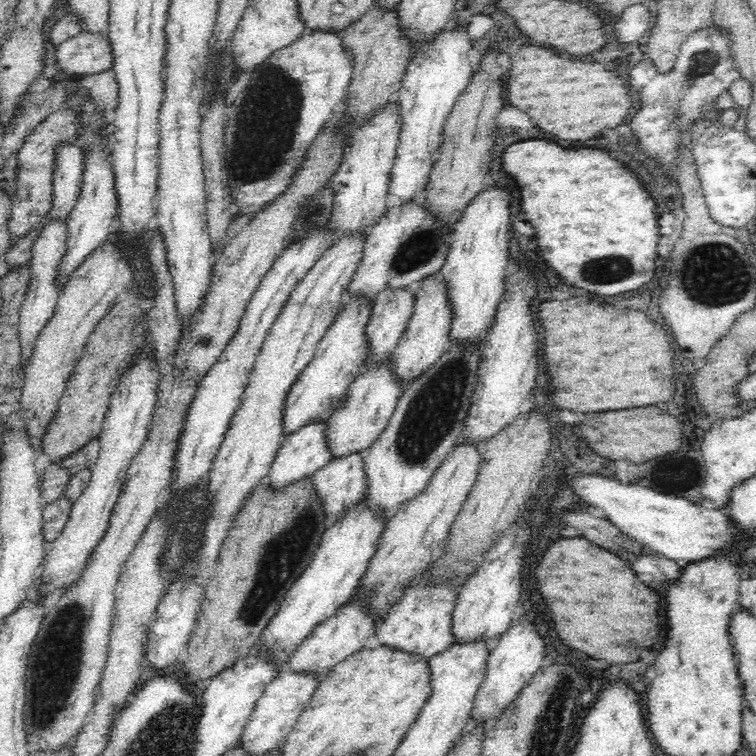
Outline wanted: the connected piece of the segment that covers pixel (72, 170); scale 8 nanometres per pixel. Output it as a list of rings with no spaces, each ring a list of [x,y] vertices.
[[[64,144],[58,148],[54,168],[53,203],[46,215],[53,222],[67,222],[82,188],[83,158],[79,145]]]

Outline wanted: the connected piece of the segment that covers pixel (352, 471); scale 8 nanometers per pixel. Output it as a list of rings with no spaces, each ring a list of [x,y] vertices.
[[[350,451],[332,457],[322,468],[313,472],[316,489],[326,505],[329,523],[366,495],[368,473],[364,455],[364,451]]]

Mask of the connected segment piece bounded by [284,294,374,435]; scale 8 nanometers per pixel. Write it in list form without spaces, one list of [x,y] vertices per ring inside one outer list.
[[[367,294],[346,297],[336,320],[317,344],[312,360],[300,372],[290,388],[284,409],[284,434],[295,431],[310,419],[326,419],[333,410],[343,404],[350,383],[363,369],[370,352],[369,323],[372,316],[373,298]]]

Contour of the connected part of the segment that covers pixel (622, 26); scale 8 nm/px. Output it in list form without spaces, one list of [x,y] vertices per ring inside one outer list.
[[[643,3],[633,4],[621,12],[618,24],[614,24],[614,33],[618,34],[620,40],[634,42],[648,29],[651,16],[652,12],[648,6]]]

